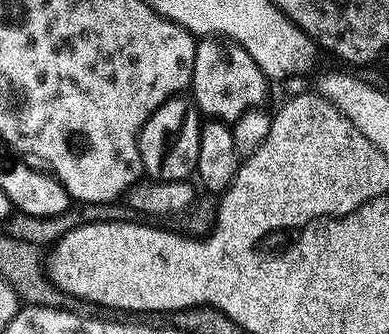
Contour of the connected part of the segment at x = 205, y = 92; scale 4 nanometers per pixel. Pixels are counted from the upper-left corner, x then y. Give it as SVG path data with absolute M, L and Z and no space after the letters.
M203 37L196 46L190 94L205 117L232 124L248 109L264 104L269 87L266 76L236 41L226 37Z

